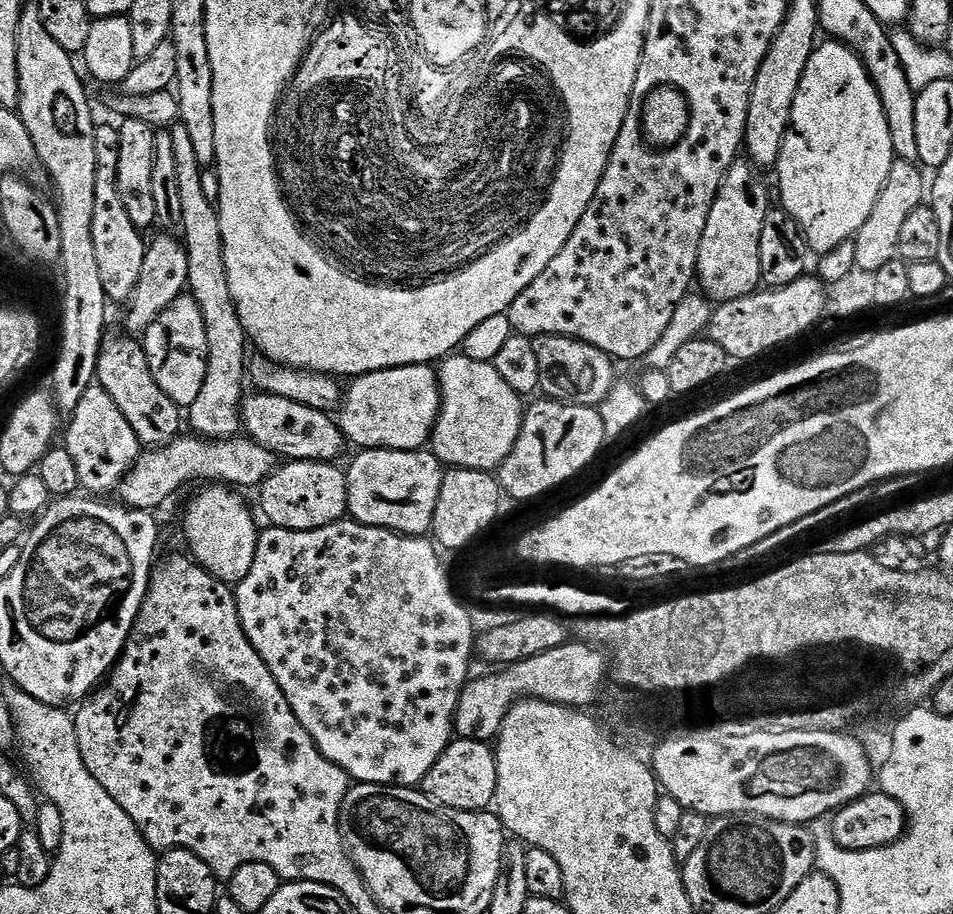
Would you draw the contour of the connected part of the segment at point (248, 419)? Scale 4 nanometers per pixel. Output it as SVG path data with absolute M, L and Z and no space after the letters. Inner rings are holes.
M265 392L245 395L242 405L242 428L248 439L258 442L258 446L266 446L266 450L288 462L336 462L339 461L344 448L346 449L344 432L329 413L310 410L310 406L301 406L298 402L290 402L290 398L278 398Z

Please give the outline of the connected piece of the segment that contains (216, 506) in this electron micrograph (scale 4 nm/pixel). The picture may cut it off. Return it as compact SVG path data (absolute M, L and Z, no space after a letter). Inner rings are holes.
M204 486L188 504L184 512L184 536L192 547L191 559L205 568L222 583L241 584L254 566L258 527L250 509L244 505L243 495L228 486Z

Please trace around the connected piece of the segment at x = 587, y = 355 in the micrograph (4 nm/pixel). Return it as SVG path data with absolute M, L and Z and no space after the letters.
M542 336L535 341L535 346L538 354L539 391L547 399L557 400L558 403L581 404L584 407L600 406L607 401L612 385L618 379L618 373L612 369L614 361L611 356L586 342L571 340L568 336Z

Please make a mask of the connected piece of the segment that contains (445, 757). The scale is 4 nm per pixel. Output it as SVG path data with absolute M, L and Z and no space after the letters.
M453 739L448 748L430 766L422 785L424 795L436 800L442 806L463 812L483 812L493 807L498 786L496 753L491 743L483 740Z

